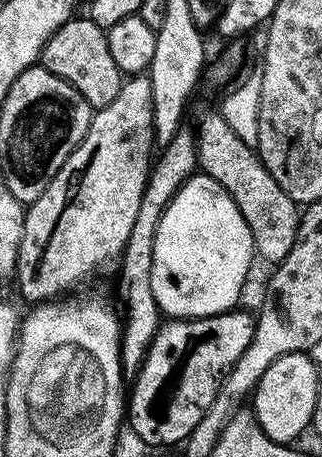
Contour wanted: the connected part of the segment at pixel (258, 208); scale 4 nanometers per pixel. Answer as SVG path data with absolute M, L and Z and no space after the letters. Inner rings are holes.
M218 111L207 112L199 120L199 129L194 129L195 159L202 175L213 178L233 198L237 210L241 210L241 218L245 218L245 226L249 226L251 243L254 251L271 266L278 266L293 250L295 235L299 229L300 209L273 182L273 174L265 170L258 151L252 145L241 142L237 134L233 134L233 126L225 122Z

